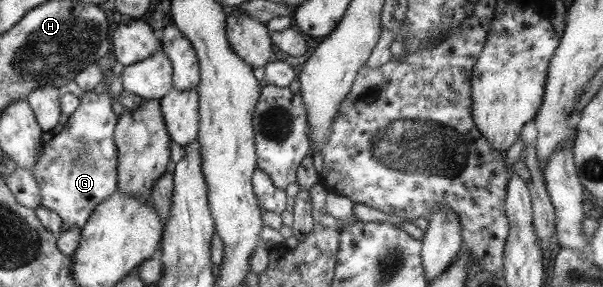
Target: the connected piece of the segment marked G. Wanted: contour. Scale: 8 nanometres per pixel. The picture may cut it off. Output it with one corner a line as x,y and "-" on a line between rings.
106,91
85,92
66,123
44,139
42,153
31,167
30,173
39,187
39,204
59,215
70,228
80,230
97,203
117,189
117,151
113,142
117,119

